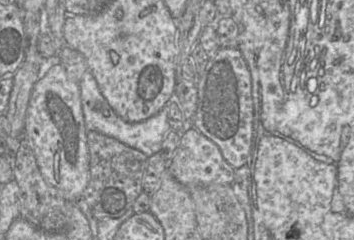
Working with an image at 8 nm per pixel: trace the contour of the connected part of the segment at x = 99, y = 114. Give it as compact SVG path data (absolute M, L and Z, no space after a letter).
M87 71L83 74L78 83L85 126L88 131L112 137L129 147L141 151L148 157L160 153L165 136L172 130L168 123L169 105L165 105L158 113L144 121L131 123L123 120L114 112L102 95L95 78L90 72Z

